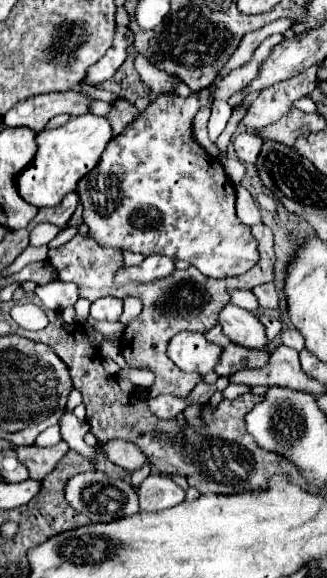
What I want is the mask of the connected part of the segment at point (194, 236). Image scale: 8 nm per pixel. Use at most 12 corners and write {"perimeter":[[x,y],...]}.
{"perimeter":[[158,96],[78,182],[100,246],[226,278],[258,262],[236,190]]}

